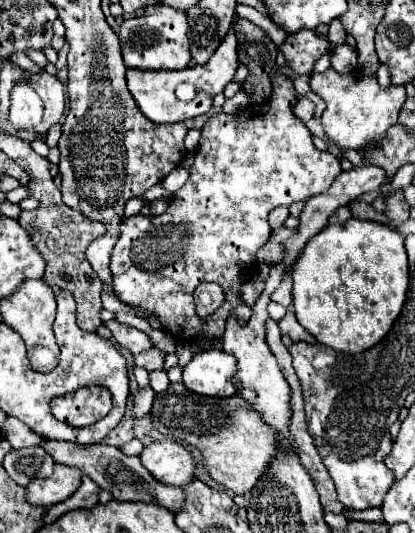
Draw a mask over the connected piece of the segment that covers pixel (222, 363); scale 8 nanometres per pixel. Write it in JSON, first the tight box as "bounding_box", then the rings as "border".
{"bounding_box":[184,349,238,397],"border":[[[222,349],[200,351],[184,367],[184,385],[198,395],[232,397],[236,393],[232,383],[236,363],[238,361]]]}

